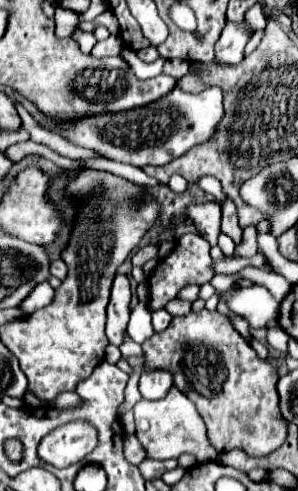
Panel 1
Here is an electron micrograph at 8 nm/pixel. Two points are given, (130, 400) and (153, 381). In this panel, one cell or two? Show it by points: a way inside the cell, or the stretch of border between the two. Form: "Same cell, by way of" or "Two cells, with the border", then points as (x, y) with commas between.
Two cells, with the border (143, 373), (140, 376), (139, 382), (139, 390), (140, 394), (142, 394), (143, 399)

